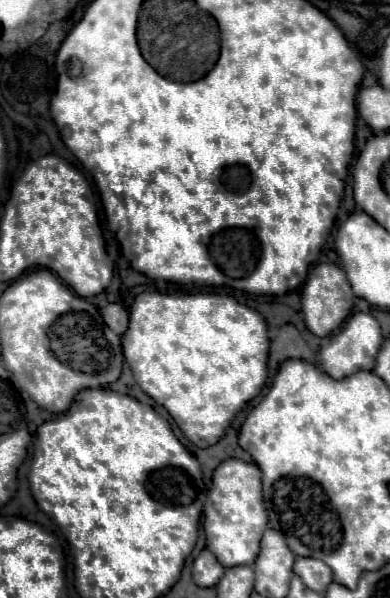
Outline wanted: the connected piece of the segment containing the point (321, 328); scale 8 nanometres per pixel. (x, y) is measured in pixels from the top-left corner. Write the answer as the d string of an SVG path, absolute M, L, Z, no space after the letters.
M319 263L310 267L307 275L307 283L303 287L303 299L301 299L301 311L305 315L305 325L307 329L317 335L317 337L325 337L331 331L335 331L345 317L349 315L351 307L353 307L355 295L351 291L351 285L347 281L345 271L341 271L335 263Z

